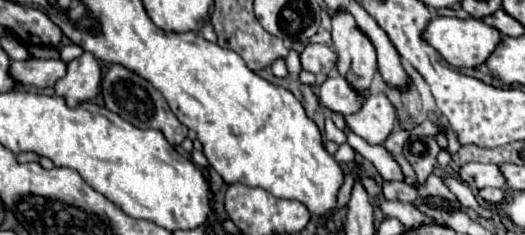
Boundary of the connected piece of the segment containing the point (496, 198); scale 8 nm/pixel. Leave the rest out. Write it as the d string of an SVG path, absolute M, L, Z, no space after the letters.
M483 188L481 196L489 202L489 204L499 204L505 200L505 190L501 188Z

